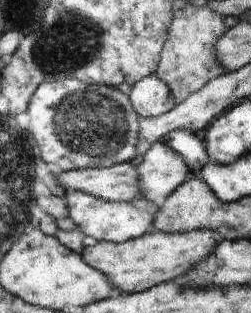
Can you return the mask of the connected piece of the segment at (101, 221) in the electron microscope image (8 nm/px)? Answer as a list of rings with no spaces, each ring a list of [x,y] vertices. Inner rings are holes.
[[[76,191],[68,193],[66,199],[68,217],[75,222],[77,229],[85,233],[87,240],[95,238],[97,241],[119,243],[155,232],[154,217],[158,215],[160,203],[149,201],[147,198],[137,198],[130,202],[108,202]]]

